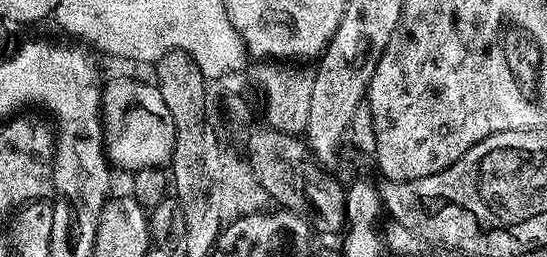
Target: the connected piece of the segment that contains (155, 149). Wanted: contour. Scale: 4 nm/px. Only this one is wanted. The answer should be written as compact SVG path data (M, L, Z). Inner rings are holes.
M124 76L118 77L117 80L112 81L109 85L107 83L102 90L102 119L104 122L106 151L111 163L117 169L159 168L165 163L166 102L162 102L162 94L156 88L155 83L148 82L148 84L143 84L140 80L127 80Z

